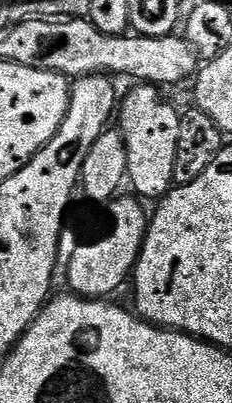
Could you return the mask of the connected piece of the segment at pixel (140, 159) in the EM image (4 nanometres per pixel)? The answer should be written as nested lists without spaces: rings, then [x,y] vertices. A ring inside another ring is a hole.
[[[139,84],[127,94],[127,99],[122,99],[121,114],[123,110],[123,126],[121,133],[127,139],[127,164],[129,167],[130,185],[135,185],[134,193],[140,199],[162,199],[168,190],[172,189],[175,182],[175,161],[177,160],[177,140],[179,139],[180,111],[175,111],[165,99],[162,98],[160,87],[154,84]]]

